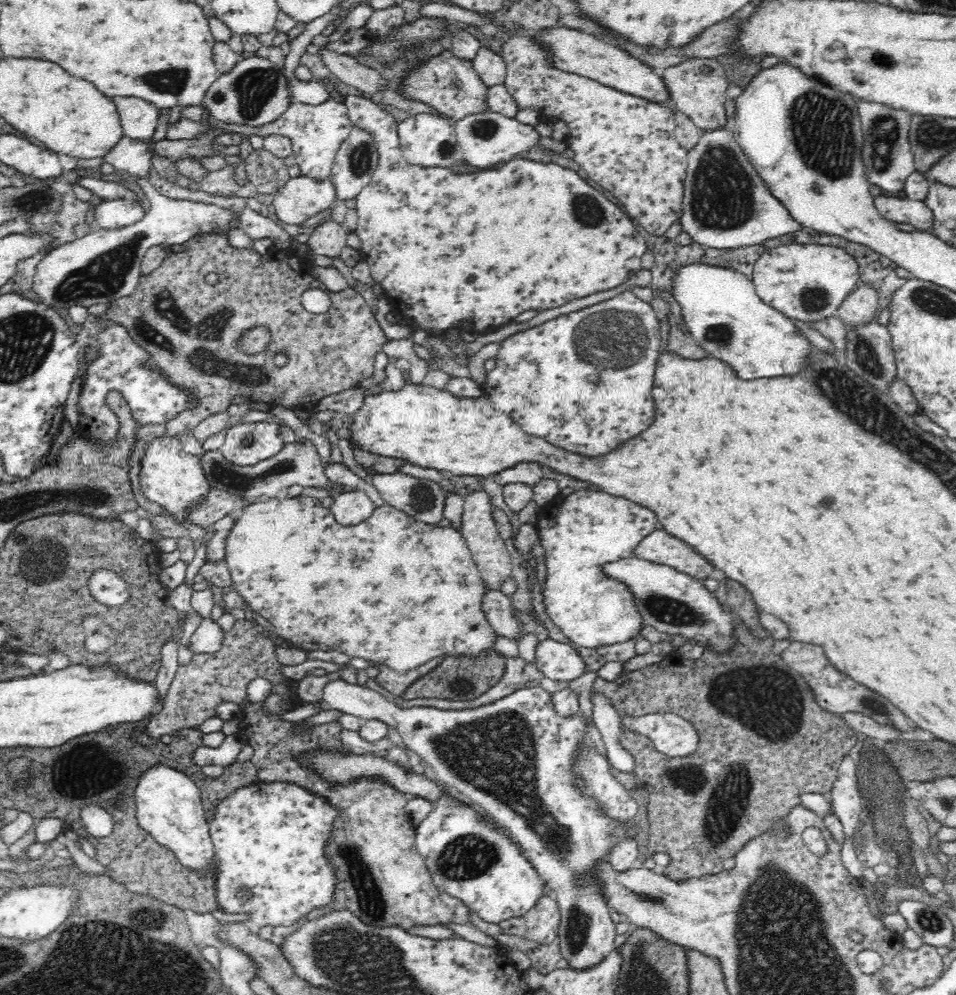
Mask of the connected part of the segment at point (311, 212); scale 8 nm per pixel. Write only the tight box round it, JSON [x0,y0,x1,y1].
[272,174,338,226]

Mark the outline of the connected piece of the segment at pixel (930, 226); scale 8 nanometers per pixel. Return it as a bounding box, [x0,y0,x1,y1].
[873,195,936,233]

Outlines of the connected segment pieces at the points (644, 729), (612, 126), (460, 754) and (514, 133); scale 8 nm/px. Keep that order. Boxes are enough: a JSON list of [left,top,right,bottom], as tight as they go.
[[619,711,702,758],[494,20,688,236],[322,679,642,967],[452,110,539,168]]

